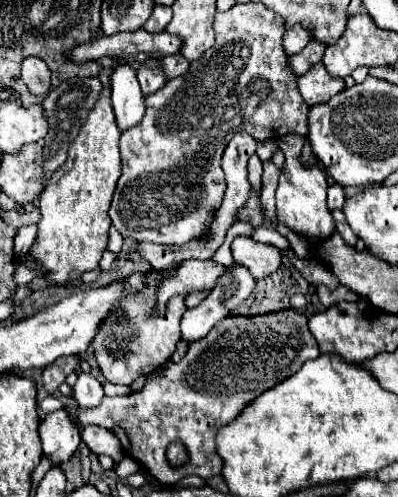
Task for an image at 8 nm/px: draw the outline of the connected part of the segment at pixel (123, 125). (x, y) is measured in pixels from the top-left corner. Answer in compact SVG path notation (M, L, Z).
M119 63L111 75L111 101L115 109L117 127L127 131L135 127L145 115L143 93L139 89L137 71L129 63Z

